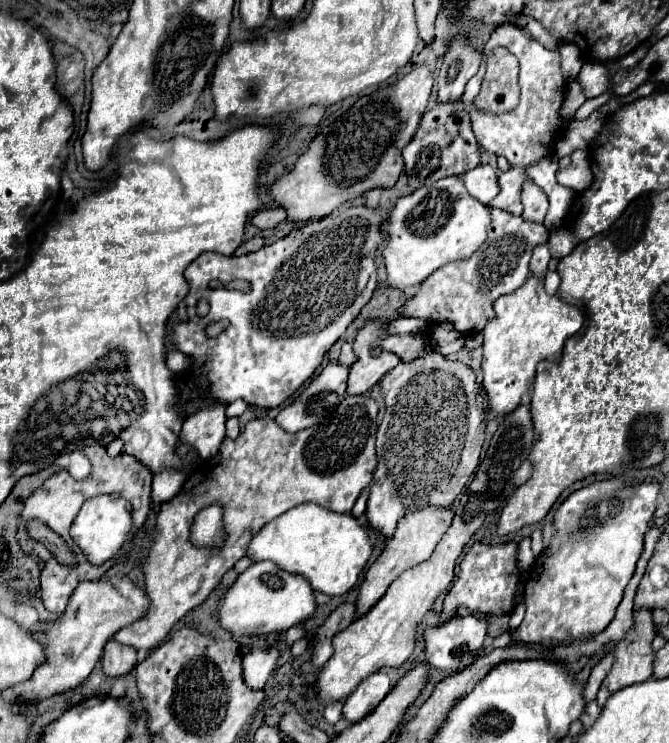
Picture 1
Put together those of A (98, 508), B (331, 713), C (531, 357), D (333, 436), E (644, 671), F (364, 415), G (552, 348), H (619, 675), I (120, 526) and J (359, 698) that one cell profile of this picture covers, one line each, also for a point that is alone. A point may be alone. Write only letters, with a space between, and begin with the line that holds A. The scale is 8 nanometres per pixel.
A I
B
C G
D F
E H
J

